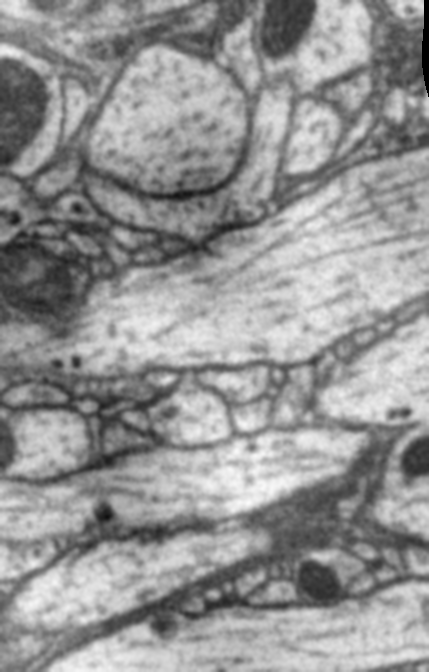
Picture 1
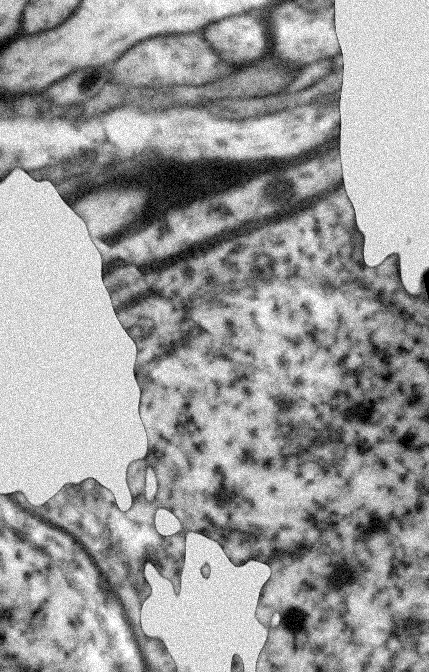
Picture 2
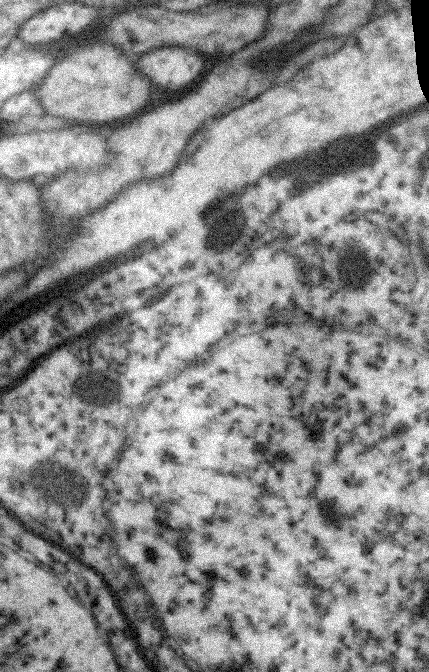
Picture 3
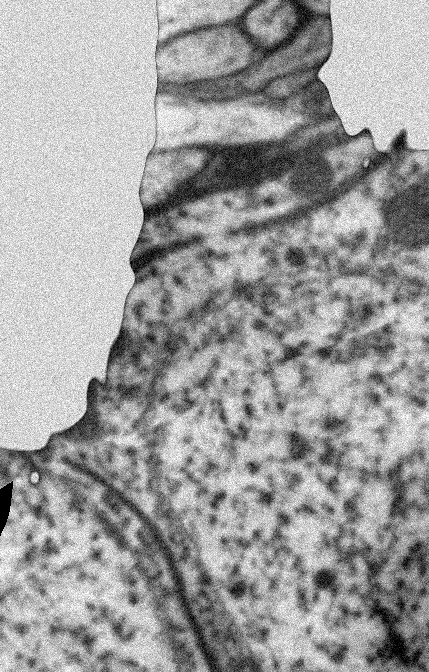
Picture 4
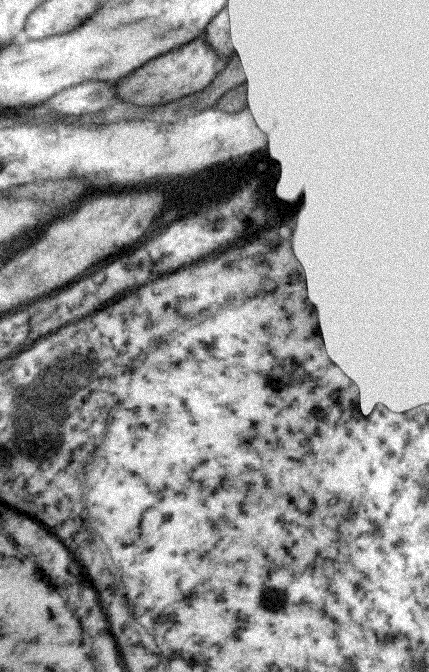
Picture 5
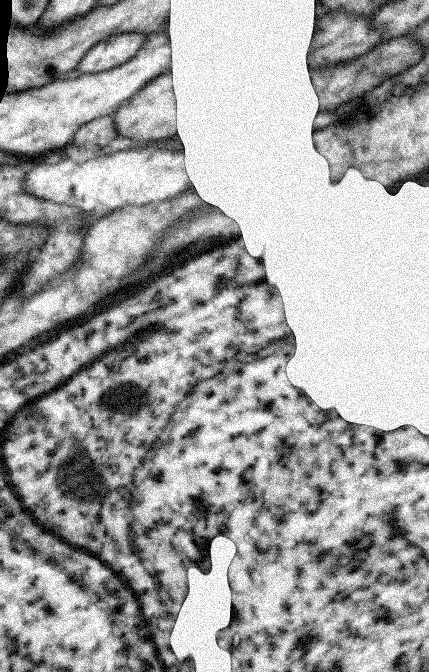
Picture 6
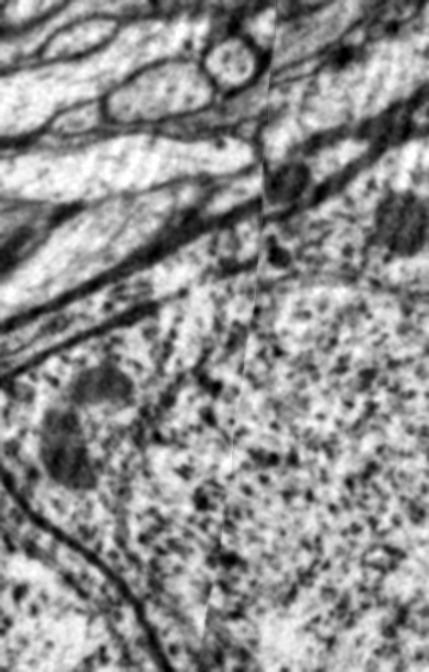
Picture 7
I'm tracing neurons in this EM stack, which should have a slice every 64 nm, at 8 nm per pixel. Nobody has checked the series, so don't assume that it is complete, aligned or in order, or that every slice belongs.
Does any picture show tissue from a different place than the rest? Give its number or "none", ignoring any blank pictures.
1

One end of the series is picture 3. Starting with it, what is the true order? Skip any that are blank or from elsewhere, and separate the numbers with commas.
3, 6, 7, 4, 5, 2

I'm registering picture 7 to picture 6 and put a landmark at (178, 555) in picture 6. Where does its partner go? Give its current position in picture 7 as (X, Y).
(185, 556)

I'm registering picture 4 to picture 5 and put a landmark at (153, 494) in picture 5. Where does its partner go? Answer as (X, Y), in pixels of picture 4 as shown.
(210, 468)

